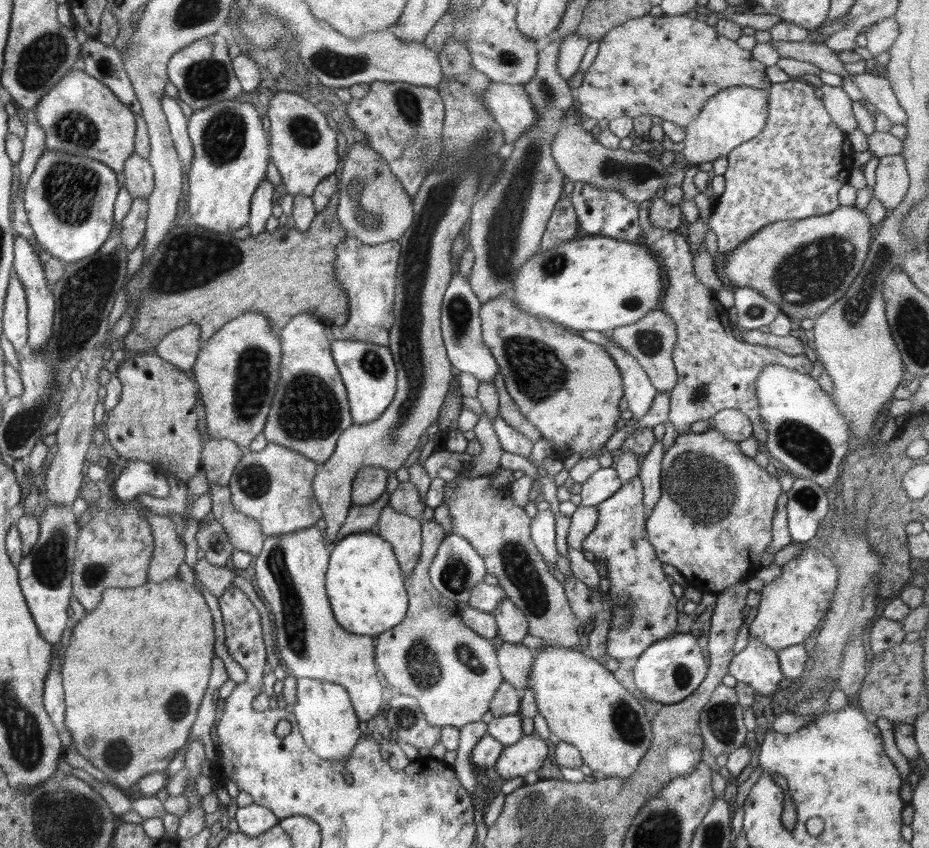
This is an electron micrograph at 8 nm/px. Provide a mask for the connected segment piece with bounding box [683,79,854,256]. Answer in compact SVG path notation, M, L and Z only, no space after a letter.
M790 79L787 82L771 83L767 88L768 117L762 133L740 144L727 156L728 170L724 192L711 208L708 223L700 219L685 223L683 230L690 242L690 253L695 254L700 243L704 243L706 229L709 226L716 234L718 252L727 256L738 245L744 243L763 226L780 220L802 220L811 216L820 216L836 210L840 206L838 191L847 184L853 169L853 148L848 135L842 133L823 106L816 98L816 87L807 82Z

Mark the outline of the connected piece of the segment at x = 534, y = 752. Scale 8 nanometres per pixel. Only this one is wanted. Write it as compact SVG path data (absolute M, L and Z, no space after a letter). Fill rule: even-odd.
M538 734L523 735L516 742L502 749L493 766L499 774L500 781L507 781L517 776L524 777L528 772L535 772L542 766L548 756L548 745Z

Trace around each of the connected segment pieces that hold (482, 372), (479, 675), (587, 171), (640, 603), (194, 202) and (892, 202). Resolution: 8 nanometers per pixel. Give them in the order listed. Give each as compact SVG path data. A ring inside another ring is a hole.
M454 273L443 296L441 306L441 333L452 366L472 374L480 383L493 383L499 366L490 349L482 340L481 318L482 303L471 289L469 279Z
M423 518L421 521L422 546L421 555L415 569L408 573L404 580L404 589L408 596L408 611L401 624L390 630L381 632L375 640L375 661L388 681L388 687L394 692L414 697L419 708L425 715L425 720L431 726L455 727L460 730L466 724L481 721L490 709L490 701L503 679L496 649L492 642L478 636L471 628L462 622L458 604L439 594L431 584L429 566L436 556L440 543L444 540L445 532L441 524L434 518Z
M571 115L562 122L562 127L556 131L554 141L550 142L550 150L558 169L566 180L574 183L580 181L596 188L611 188L622 192L628 200L640 204L653 198L655 192L663 186L682 186L685 178L685 166L662 166L658 157L650 156L642 151L634 153L626 150L610 150L600 145L595 132L586 132L582 124Z
M639 476L622 484L609 499L595 506L599 519L583 542L583 550L592 552L598 560L607 562L609 592L610 597L616 600L616 608L612 614L612 627L606 649L608 655L618 661L638 659L654 642L668 639L677 630L677 599L670 586L671 579L662 569L662 563L647 539L643 496ZM626 603L632 606L622 608Z
M236 99L214 102L194 111L188 119L187 132L192 141L194 160L188 172L188 222L206 231L228 233L242 229L249 222L251 198L254 191L266 180L270 162L270 134L266 134L262 120L252 102Z
M901 154L882 156L876 168L873 196L890 211L903 201L909 186L910 178L904 157Z

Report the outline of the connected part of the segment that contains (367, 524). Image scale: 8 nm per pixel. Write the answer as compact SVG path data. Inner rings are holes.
M384 491L384 494L379 499L376 499L368 506L352 504L342 528L336 535L336 540L328 542L328 548L331 550L341 538L348 536L350 533L370 532L370 528L377 524L382 508L386 506L389 506L388 491Z

